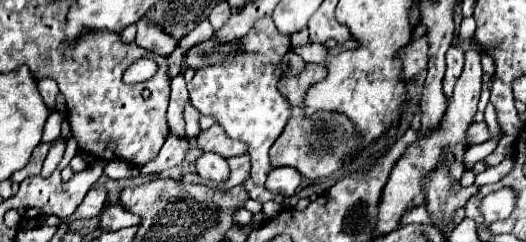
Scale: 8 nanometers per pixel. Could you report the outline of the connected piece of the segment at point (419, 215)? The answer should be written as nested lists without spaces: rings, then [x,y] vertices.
[[[419,206],[419,208],[409,210],[409,212],[405,214],[405,218],[401,220],[401,224],[399,224],[399,226],[407,226],[407,224],[411,224],[411,222],[419,222],[419,224],[429,222],[431,226],[435,224],[435,222],[433,222],[433,218],[431,218],[431,214],[427,212],[427,208],[425,208],[425,206]]]

